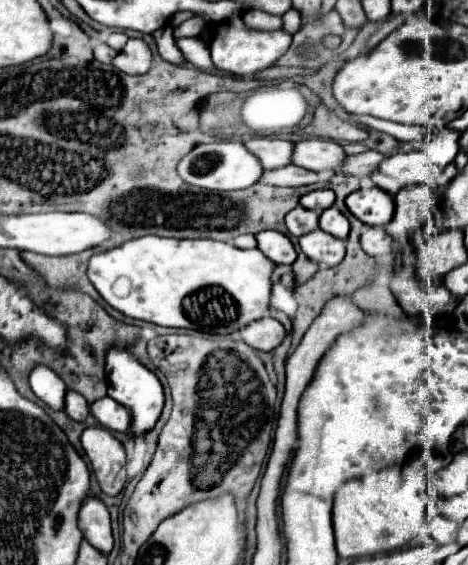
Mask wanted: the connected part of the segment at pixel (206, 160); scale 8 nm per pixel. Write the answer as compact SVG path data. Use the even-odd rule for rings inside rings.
M214 142L214 144L196 146L178 164L178 174L182 176L184 182L208 190L222 190L222 192L248 188L260 180L262 172L264 168L260 160L242 142Z

